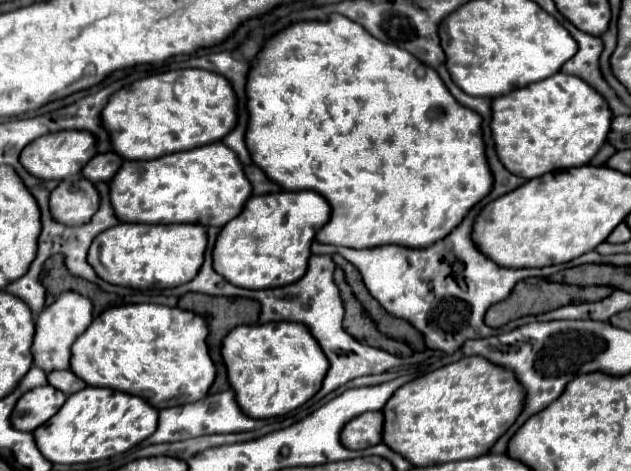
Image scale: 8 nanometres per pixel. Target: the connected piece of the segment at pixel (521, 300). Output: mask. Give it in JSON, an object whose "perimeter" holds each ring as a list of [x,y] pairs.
{"perimeter":[[[528,278],[516,284],[516,288],[512,290],[512,294],[490,306],[490,310],[486,312],[484,322],[492,328],[500,328],[506,322],[514,320],[514,318],[522,318],[526,314],[540,314],[540,312],[550,312],[554,308],[560,308],[564,304],[572,304],[572,302],[594,302],[594,300],[602,300],[606,298],[606,294],[612,294],[612,286],[570,286],[570,284],[558,284],[558,282],[548,282],[546,278]]]}

